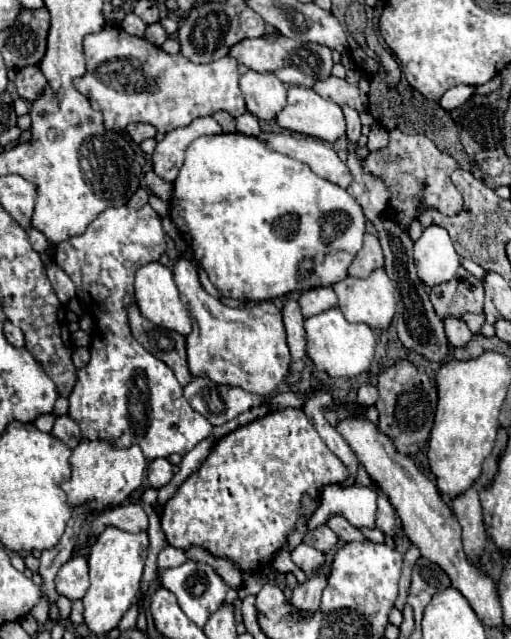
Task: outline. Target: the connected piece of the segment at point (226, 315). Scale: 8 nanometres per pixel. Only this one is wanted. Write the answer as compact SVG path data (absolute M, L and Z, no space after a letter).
M181 255L173 269L181 299L187 301L195 321L193 333L187 335L187 365L193 377L207 377L217 385L241 387L259 397L267 397L277 389L289 371L291 355L285 341L283 317L273 301L255 303L251 307L227 307L211 297L199 283L197 267L189 255Z

